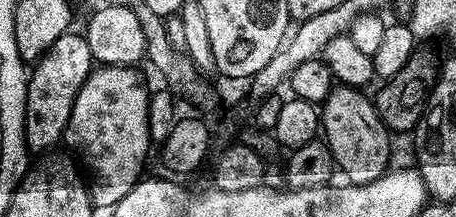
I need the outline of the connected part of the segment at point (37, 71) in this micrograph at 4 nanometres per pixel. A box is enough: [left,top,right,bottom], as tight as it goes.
[26,32,93,155]

